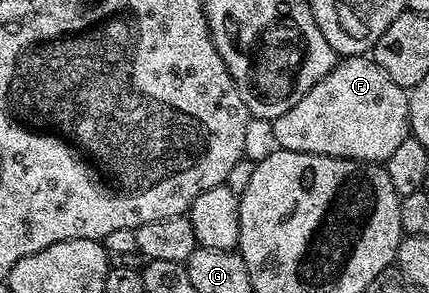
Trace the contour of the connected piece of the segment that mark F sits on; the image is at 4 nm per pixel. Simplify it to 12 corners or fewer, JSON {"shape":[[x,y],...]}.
{"shape":[[345,56],[272,119],[280,149],[384,164],[409,90]]}

